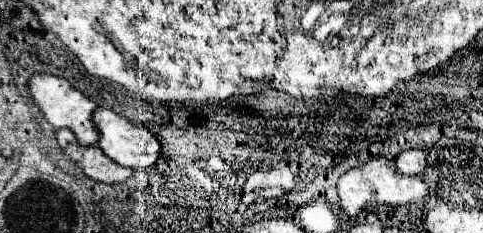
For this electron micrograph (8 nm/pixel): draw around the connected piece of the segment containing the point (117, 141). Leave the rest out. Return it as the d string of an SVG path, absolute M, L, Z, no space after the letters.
M97 107L97 109L93 111L91 121L93 121L93 125L95 125L97 131L99 131L97 147L99 147L109 159L113 159L115 163L125 165L125 167L133 167L135 171L139 171L139 169L151 167L151 165L157 161L159 151L161 151L161 145L159 145L159 141L157 141L145 127L133 125L133 123L127 121L125 117L113 113L111 109L103 109L103 107Z

